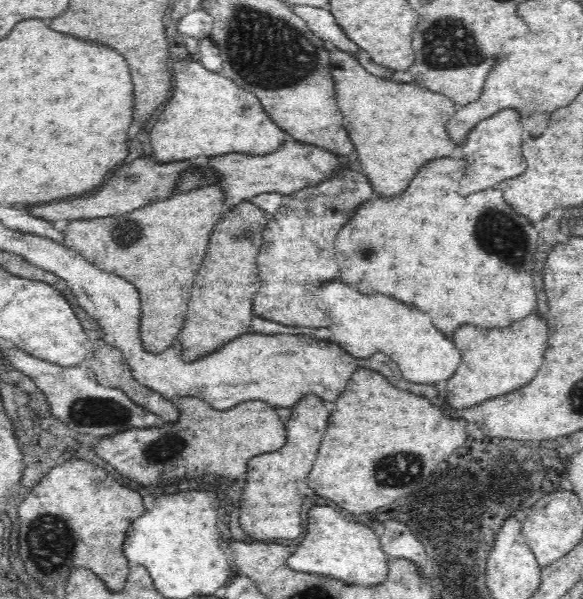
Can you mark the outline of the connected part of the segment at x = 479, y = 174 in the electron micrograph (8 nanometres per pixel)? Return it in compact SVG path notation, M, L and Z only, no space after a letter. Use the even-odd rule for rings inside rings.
M502 110L479 121L466 136L462 144L464 160L467 162L466 176L462 177L462 196L474 194L482 188L490 188L498 182L514 178L526 170L526 160L522 158L522 126L520 114L516 110ZM494 172L494 174L488 174Z

